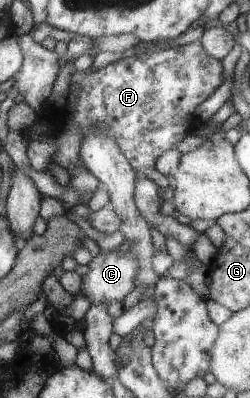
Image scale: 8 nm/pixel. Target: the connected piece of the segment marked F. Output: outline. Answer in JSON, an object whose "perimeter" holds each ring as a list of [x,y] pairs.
{"perimeter":[[[197,40],[186,45],[162,48],[162,50],[158,50],[158,52],[148,51],[140,55],[135,55],[134,57],[119,59],[118,61],[110,63],[107,66],[102,66],[102,68],[98,68],[98,70],[90,71],[89,68],[86,71],[73,71],[71,76],[70,89],[71,87],[76,87],[78,88],[80,93],[74,99],[71,111],[67,109],[66,101],[64,106],[56,109],[54,107],[48,106],[48,104],[45,103],[44,109],[37,113],[37,120],[40,120],[40,122],[43,121],[51,129],[52,133],[46,135],[45,137],[36,137],[35,139],[27,138],[29,140],[28,144],[26,144],[27,155],[30,159],[30,164],[32,168],[34,168],[34,170],[40,170],[40,172],[47,172],[51,174],[48,171],[48,167],[46,166],[48,166],[49,162],[55,162],[54,153],[56,152],[56,137],[60,135],[62,131],[65,130],[63,125],[67,123],[68,120],[72,119],[72,122],[74,122],[74,128],[79,128],[81,130],[81,133],[83,134],[82,140],[84,140],[84,135],[87,134],[91,127],[93,127],[94,129],[98,129],[97,132],[100,135],[102,135],[103,133],[109,133],[112,137],[114,137],[114,140],[118,143],[120,150],[125,154],[125,157],[128,159],[128,162],[130,162],[132,168],[136,171],[137,176],[143,179],[150,179],[153,183],[157,184],[157,187],[162,192],[167,186],[173,184],[173,182],[168,180],[168,176],[160,173],[156,169],[156,160],[158,160],[158,158],[160,158],[160,155],[164,154],[166,150],[170,150],[170,148],[176,148],[179,145],[179,143],[181,143],[182,140],[184,140],[184,137],[186,135],[194,133],[195,128],[199,126],[198,118],[196,118],[195,116],[196,107],[198,107],[199,104],[202,104],[223,83],[224,77],[222,76],[222,71],[222,61],[220,59],[214,58],[213,56],[210,56],[209,54],[206,54],[206,51],[204,50],[201,40]]]}

